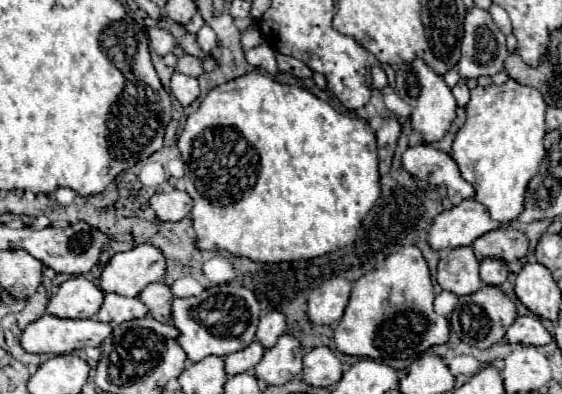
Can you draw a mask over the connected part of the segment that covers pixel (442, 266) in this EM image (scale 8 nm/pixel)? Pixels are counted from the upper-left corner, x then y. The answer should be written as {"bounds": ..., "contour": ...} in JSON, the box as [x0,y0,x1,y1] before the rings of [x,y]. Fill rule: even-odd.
{"bounds":[436,246,484,296],"contour":[[[470,246],[450,250],[440,262],[436,272],[436,282],[442,290],[448,290],[456,296],[474,294],[484,284],[478,274],[480,262],[476,260]]]}

